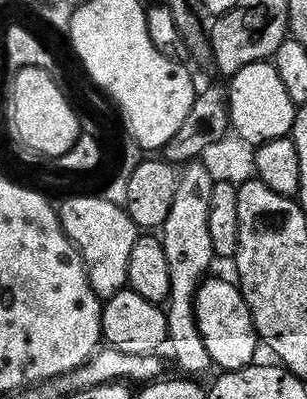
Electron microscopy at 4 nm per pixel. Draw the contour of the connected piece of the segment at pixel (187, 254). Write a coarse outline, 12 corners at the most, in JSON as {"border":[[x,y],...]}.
{"border":[[194,160],[159,227],[171,288],[167,350],[185,376],[211,366],[193,301],[215,262],[213,183]]}

